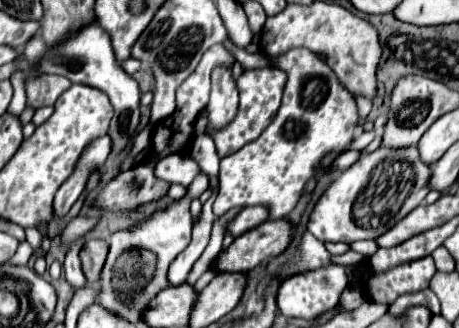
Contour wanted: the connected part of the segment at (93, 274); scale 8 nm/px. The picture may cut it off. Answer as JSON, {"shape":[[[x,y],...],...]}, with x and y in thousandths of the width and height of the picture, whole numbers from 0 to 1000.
{"shape":[[[187,732],[183,738],[174,787],[179,787],[179,823],[196,866],[218,860],[218,829],[231,799],[231,774],[235,774],[235,744],[227,732]]]}

